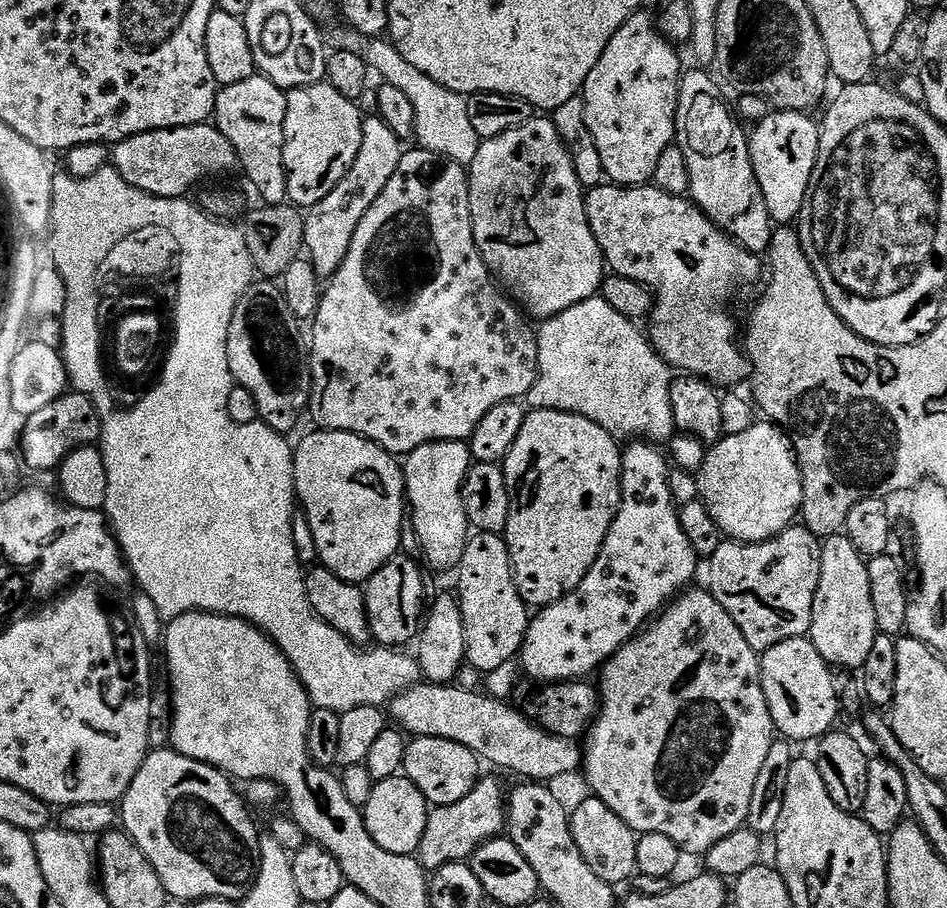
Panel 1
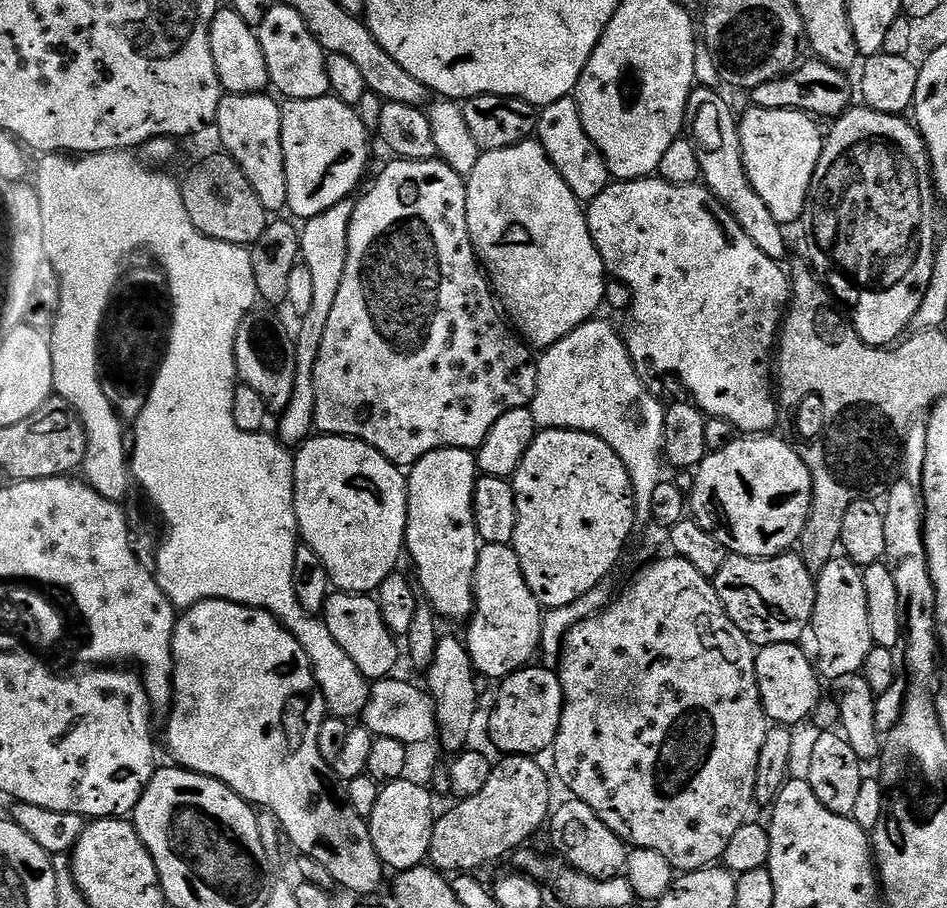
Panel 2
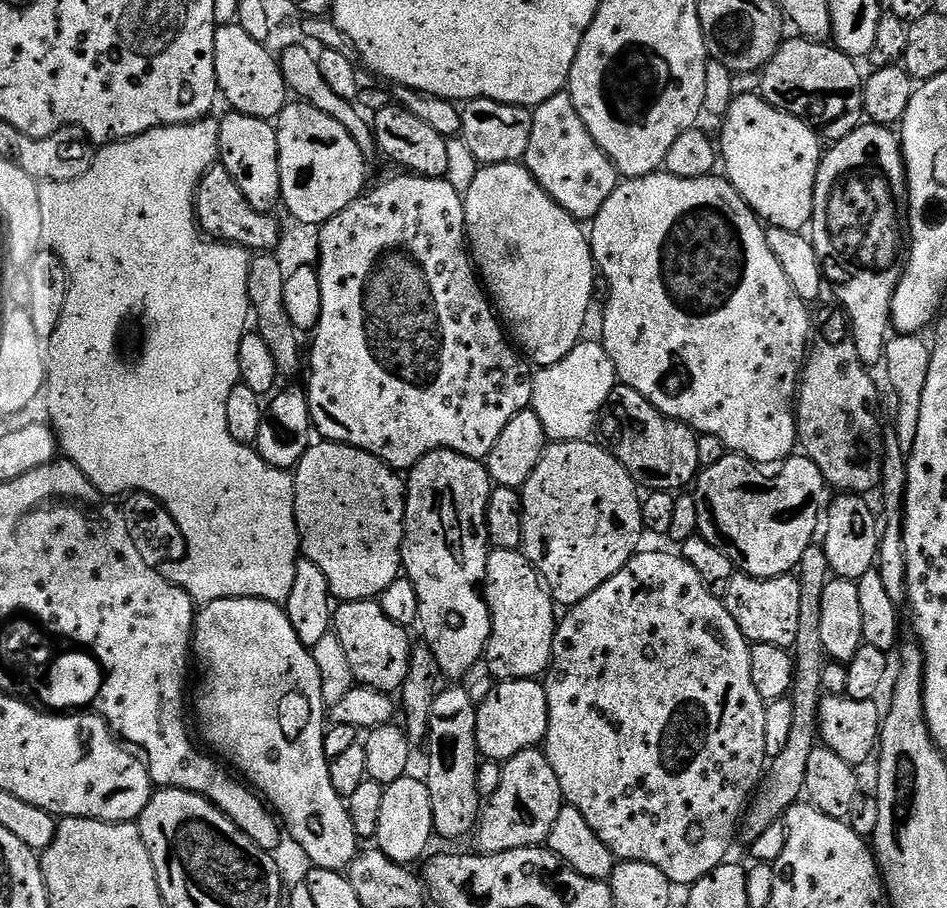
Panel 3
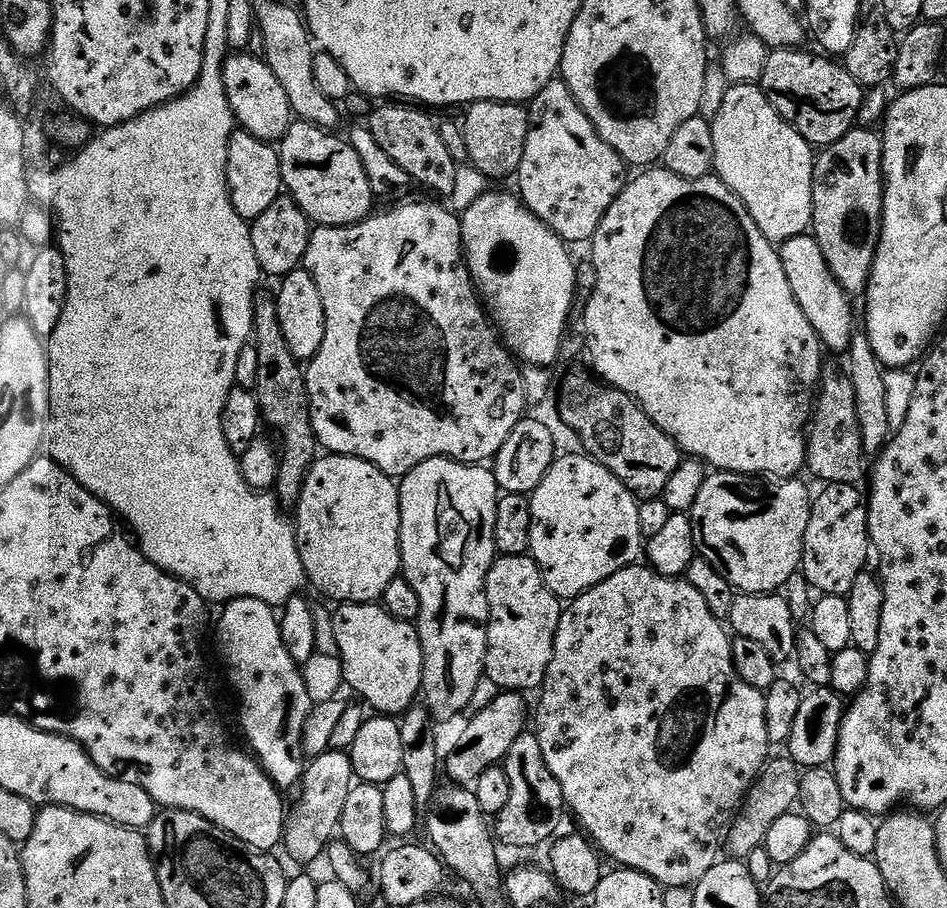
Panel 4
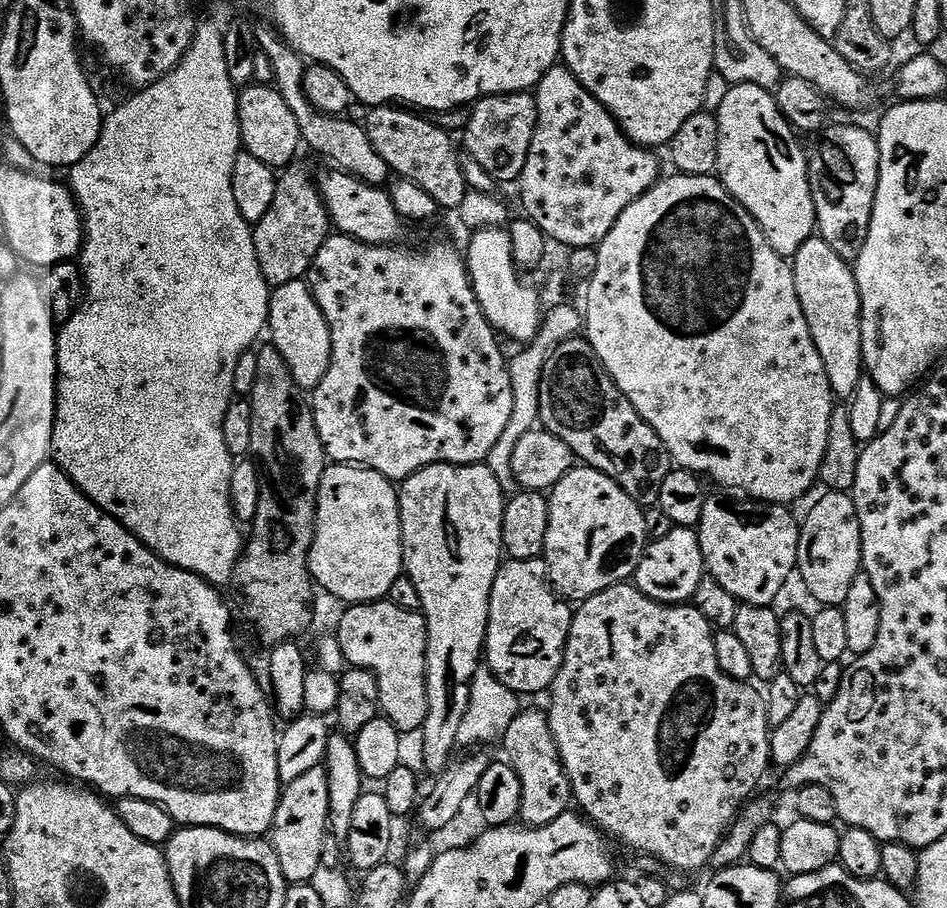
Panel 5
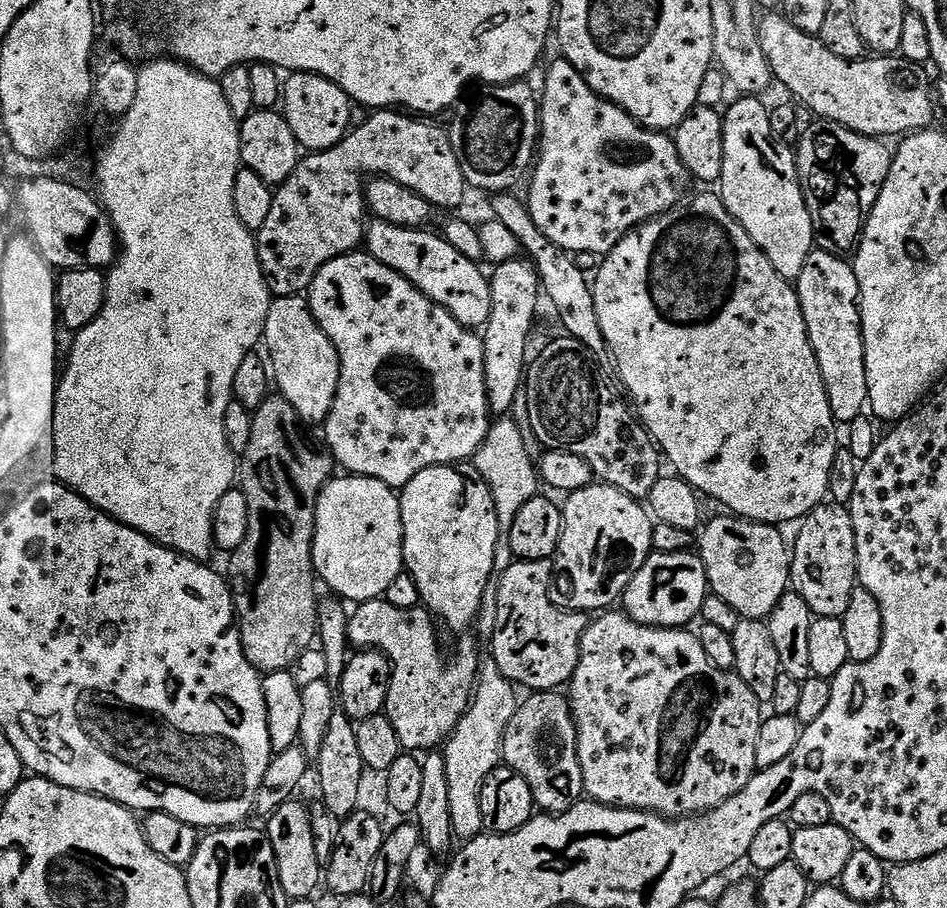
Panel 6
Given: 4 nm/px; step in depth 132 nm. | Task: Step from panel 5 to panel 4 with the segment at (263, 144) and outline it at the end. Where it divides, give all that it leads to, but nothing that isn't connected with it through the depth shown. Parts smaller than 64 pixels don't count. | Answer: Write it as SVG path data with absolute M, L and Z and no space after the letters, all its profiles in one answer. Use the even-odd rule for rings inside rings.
M247 51L229 55L224 61L224 85L226 98L230 102L232 117L243 131L254 134L254 138L275 145L290 130L294 122L290 98L282 90L274 70L259 56L251 56Z

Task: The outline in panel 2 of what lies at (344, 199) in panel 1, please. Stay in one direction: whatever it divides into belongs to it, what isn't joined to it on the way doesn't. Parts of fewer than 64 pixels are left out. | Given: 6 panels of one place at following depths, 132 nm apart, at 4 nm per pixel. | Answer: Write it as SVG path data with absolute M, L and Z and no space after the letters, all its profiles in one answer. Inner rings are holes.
M351 199L322 210L314 218L303 221L299 229L300 260L310 270L314 299L310 311L299 317L300 329L295 329L296 373L294 374L294 394L284 412L279 413L280 432L278 439L285 446L299 446L313 435L316 427L316 403L314 402L314 366L322 350L322 334L326 334L326 322L330 322L330 310L334 310L334 298L338 298L338 289L342 287L342 274L346 274L346 254L350 238L350 218L356 209Z

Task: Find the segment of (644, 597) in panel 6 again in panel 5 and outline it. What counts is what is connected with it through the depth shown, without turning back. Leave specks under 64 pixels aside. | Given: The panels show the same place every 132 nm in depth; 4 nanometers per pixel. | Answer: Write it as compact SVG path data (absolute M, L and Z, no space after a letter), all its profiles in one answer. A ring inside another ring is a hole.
M673 527L666 538L651 541L634 577L634 583L646 598L659 604L687 604L706 579L700 533L696 528Z

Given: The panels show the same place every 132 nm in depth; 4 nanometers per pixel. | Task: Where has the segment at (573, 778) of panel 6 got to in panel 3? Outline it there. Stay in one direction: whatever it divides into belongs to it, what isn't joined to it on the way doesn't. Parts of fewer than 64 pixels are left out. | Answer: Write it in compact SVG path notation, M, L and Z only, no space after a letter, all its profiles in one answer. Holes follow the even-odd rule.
M539 747L522 750L514 758L503 761L502 782L483 805L474 833L480 847L477 849L484 854L498 854L543 845L565 806L558 774L554 774L554 766L550 766L547 756Z

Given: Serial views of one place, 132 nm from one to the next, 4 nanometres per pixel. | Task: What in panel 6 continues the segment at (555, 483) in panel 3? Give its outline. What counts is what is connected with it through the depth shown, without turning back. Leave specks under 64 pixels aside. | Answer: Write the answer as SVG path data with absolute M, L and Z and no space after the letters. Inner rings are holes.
M593 482L563 501L562 542L554 557L552 601L566 612L600 614L623 597L626 586L652 555L654 521L645 505L603 482Z

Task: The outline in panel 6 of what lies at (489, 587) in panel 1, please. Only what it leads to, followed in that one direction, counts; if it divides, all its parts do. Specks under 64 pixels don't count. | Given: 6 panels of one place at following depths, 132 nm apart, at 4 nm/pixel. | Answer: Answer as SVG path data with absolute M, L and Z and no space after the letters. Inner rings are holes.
M516 560L499 573L498 579L498 618L490 641L491 659L498 662L498 670L505 678L521 689L563 689L578 666L582 634L589 626L589 617L582 612L566 612L552 601L552 560Z

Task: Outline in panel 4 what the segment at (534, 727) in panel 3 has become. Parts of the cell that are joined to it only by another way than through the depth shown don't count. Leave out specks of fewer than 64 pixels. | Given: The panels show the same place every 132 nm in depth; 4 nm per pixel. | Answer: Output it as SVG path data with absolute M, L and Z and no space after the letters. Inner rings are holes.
M516 690L501 691L499 696L486 706L486 710L475 713L472 721L464 728L456 749L446 756L446 770L448 766L449 781L460 786L475 785L476 779L488 768L497 767L506 758L510 746L518 742L520 736L525 735L530 724L530 704L523 700L521 693Z

